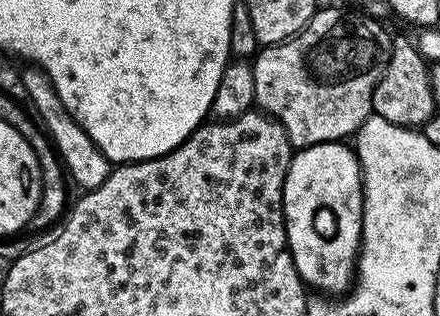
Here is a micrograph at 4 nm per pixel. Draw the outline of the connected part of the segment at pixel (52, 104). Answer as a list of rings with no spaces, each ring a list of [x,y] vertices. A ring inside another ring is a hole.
[[[27,66],[22,69],[22,73],[27,91],[26,99],[31,100],[30,107],[37,113],[46,135],[55,143],[56,150],[63,155],[72,182],[79,187],[79,190],[90,190],[101,186],[101,182],[105,182],[105,178],[109,178],[113,167],[111,161],[105,158],[105,154],[101,154],[101,150],[97,150],[93,138],[89,138],[89,134],[85,134],[85,130],[72,118],[61,102],[61,98],[57,98],[57,90],[53,90],[51,79],[44,74],[42,68]]]

